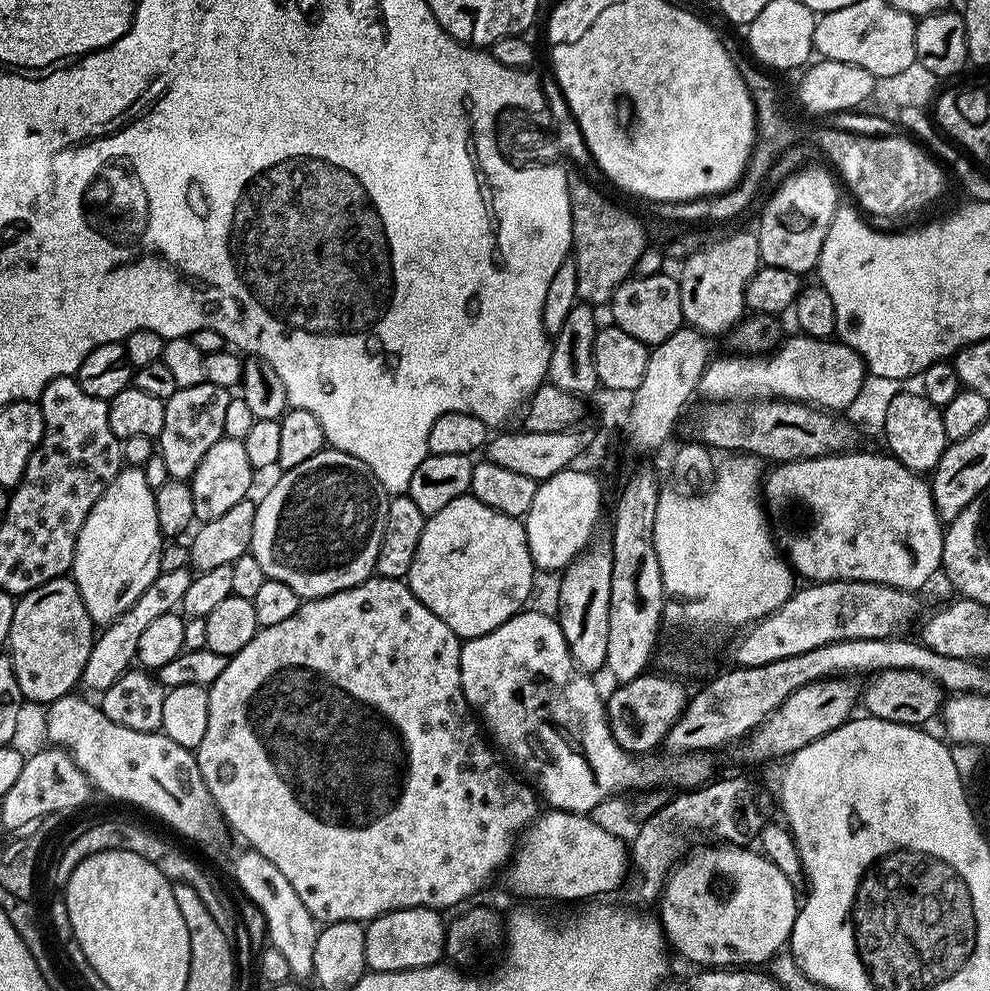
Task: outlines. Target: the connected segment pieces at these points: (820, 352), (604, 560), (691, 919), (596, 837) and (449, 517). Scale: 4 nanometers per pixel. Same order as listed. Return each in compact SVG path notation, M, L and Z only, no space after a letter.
M795 335L784 345L781 343L771 355L717 355L709 360L700 379L699 395L704 395L708 402L796 400L829 412L843 413L862 388L866 375L863 358L848 344L835 339L816 340L812 336Z
M593 539L592 543L563 569L560 593L556 596L554 615L568 643L570 654L584 672L596 674L606 665L606 642L609 637L610 580L612 568L611 539Z
M721 843L720 848L696 848L669 871L658 901L658 919L665 937L692 964L704 970L728 970L733 966L764 966L789 943L798 911L797 889L774 862L748 846Z
M559 810L545 813L524 829L503 869L504 884L510 891L520 896L587 901L623 889L630 876L630 848L625 841L596 825L591 815Z
M465 494L447 502L437 513L429 515L424 521L422 538L418 538L418 550L414 550L414 562L406 583L411 592L454 634L464 640L486 634L525 607L528 595L532 592L532 572L534 565L528 549L528 539L523 523L517 517L507 516L482 502L476 496Z

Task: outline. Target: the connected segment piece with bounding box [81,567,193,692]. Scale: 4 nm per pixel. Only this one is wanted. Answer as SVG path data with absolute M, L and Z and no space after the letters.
M187 567L160 571L154 578L154 582L150 582L150 586L146 586L146 590L139 596L137 602L134 602L130 610L120 615L113 623L105 625L101 629L102 634L99 633L93 639L90 656L83 668L81 685L90 690L103 692L112 686L121 674L129 671L135 661L139 635L150 626L150 622L155 622L161 614L174 612L180 608L186 590L190 590L192 577L193 573Z

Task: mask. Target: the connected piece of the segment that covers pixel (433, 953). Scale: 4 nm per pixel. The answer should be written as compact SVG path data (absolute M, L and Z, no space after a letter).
M414 906L387 912L367 921L366 962L373 972L401 972L418 970L445 959L444 933L446 920L437 909Z

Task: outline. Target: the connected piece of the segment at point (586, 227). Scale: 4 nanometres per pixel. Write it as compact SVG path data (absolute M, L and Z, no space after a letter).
M584 176L568 177L570 214L572 215L572 251L578 270L578 297L589 306L607 305L623 280L635 273L638 258L650 240L644 237L644 228L636 216L607 200Z

